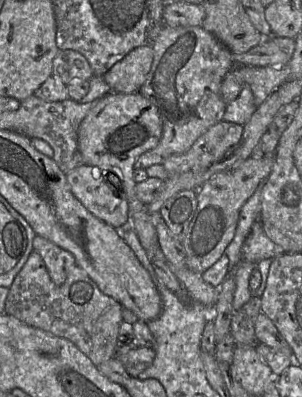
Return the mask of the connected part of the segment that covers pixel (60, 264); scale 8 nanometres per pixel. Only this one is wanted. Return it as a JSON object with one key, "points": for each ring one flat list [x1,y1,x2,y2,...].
{"points":[[39,235,33,240,33,248,43,259,52,282,58,286,62,285,68,272,76,265,74,256]]}

